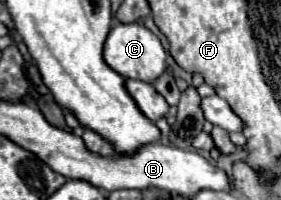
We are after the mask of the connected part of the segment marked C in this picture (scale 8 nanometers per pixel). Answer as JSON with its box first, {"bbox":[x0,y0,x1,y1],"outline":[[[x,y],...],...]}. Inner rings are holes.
{"bbox":[104,24,166,82],"outline":[[[116,24],[108,40],[104,44],[104,60],[110,68],[114,68],[124,78],[154,82],[166,72],[166,52],[162,48],[162,42],[142,24]]]}

